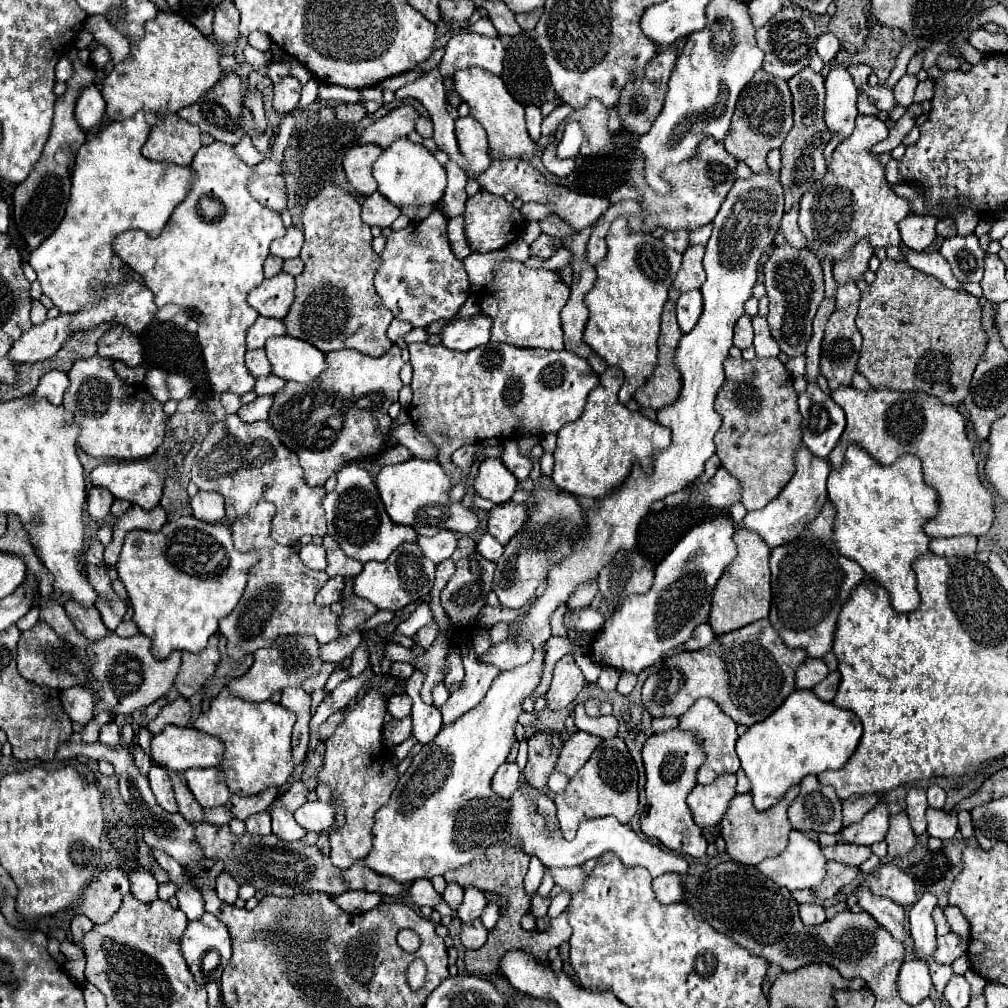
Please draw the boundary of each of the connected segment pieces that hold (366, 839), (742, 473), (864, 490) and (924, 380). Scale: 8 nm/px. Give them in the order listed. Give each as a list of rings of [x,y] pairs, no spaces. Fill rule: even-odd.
[[[368,687],[358,703],[346,709],[344,721],[326,741],[324,767],[320,769],[318,779],[334,789],[334,807],[342,805],[346,809],[346,823],[330,833],[330,859],[340,869],[354,865],[370,853],[374,815],[390,801],[390,793],[398,783],[396,768],[390,766],[390,761],[386,762],[388,749],[382,745],[382,727],[388,713],[386,707],[388,697],[380,691],[380,687]]]
[[[728,357],[724,361],[726,369],[726,381],[716,397],[714,409],[724,417],[722,427],[718,429],[714,443],[716,443],[716,455],[722,461],[722,467],[728,469],[742,485],[742,505],[750,509],[762,509],[766,503],[770,503],[794,477],[796,461],[794,453],[798,451],[802,443],[802,431],[800,431],[800,413],[798,413],[798,395],[792,387],[792,377],[786,371],[784,363],[780,359],[732,359]]]
[[[850,443],[846,449],[846,459],[842,467],[832,467],[828,477],[828,501],[834,505],[834,545],[836,549],[856,561],[874,581],[878,581],[888,593],[892,607],[898,613],[914,611],[920,605],[920,595],[916,591],[916,577],[912,571],[912,561],[918,555],[928,553],[930,537],[924,535],[922,525],[936,515],[936,491],[924,483],[920,459],[916,455],[900,455],[892,465],[880,465],[874,461],[860,445]]]
[[[884,259],[876,271],[876,279],[862,291],[856,327],[862,333],[862,349],[858,373],[864,375],[872,389],[892,391],[924,391],[938,397],[944,405],[960,405],[970,391],[970,379],[980,355],[986,349],[986,333],[982,329],[982,309],[978,299],[966,291],[952,291],[936,277],[924,275],[906,261]]]

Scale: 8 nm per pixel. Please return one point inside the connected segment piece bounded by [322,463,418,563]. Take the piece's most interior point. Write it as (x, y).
(356, 518)

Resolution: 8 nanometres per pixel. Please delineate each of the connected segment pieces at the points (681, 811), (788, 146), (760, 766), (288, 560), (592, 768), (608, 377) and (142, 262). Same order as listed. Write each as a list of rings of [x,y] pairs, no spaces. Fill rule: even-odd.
[[[666,731],[652,735],[644,749],[642,759],[646,767],[646,815],[640,817],[640,829],[648,839],[660,841],[666,849],[688,855],[694,859],[706,857],[706,839],[702,837],[700,827],[694,823],[692,813],[686,805],[688,793],[696,785],[696,771],[704,761],[704,753],[694,739],[694,733],[688,731]]]
[[[810,67],[802,69],[796,77],[788,81],[792,97],[794,97],[794,127],[790,129],[788,137],[784,139],[784,145],[780,147],[782,151],[782,171],[780,171],[780,181],[784,187],[784,197],[786,197],[786,209],[792,209],[802,195],[812,189],[820,177],[826,173],[826,163],[824,163],[824,147],[830,141],[830,133],[824,125],[824,79],[820,73],[814,73]]]
[[[794,691],[772,717],[752,725],[736,741],[736,753],[750,781],[754,807],[766,811],[806,775],[820,775],[828,769],[844,767],[854,755],[860,737],[862,723],[852,711],[824,703],[812,691]]]
[[[260,501],[252,513],[232,523],[232,537],[240,551],[256,549],[260,553],[258,567],[248,573],[246,591],[236,609],[220,621],[220,633],[226,637],[226,653],[232,661],[242,663],[246,655],[256,649],[274,645],[282,635],[314,635],[320,645],[340,637],[338,615],[330,607],[318,607],[314,597],[324,587],[328,575],[322,571],[308,569],[296,549],[278,545],[270,535],[270,519],[274,517],[274,505]]]
[[[620,737],[606,739],[592,753],[588,763],[570,779],[564,793],[554,797],[558,807],[558,821],[561,832],[568,840],[572,840],[583,819],[614,815],[620,823],[628,823],[638,809],[638,771],[630,759],[626,743]],[[614,755],[614,761],[610,759]]]
[[[608,367],[602,375],[600,375],[600,383],[598,387],[594,387],[588,395],[588,403],[586,403],[586,409],[584,413],[572,421],[572,423],[566,423],[560,431],[558,431],[558,447],[554,451],[554,473],[552,473],[552,481],[572,493],[572,495],[582,495],[582,497],[604,497],[604,493],[616,485],[620,485],[626,475],[630,473],[632,469],[632,463],[638,461],[640,465],[648,465],[650,463],[650,457],[668,447],[670,445],[670,429],[668,427],[662,427],[658,425],[656,421],[650,421],[646,419],[644,415],[640,413],[634,413],[630,409],[626,409],[624,405],[618,403],[616,395],[620,391],[624,383],[624,375],[618,367]]]
[[[218,141],[200,147],[192,161],[196,181],[184,203],[174,209],[164,231],[152,239],[144,231],[126,231],[114,241],[114,253],[124,265],[142,275],[158,307],[172,303],[182,309],[200,311],[197,339],[206,359],[208,379],[218,393],[230,391],[244,395],[256,383],[244,365],[244,353],[246,331],[256,321],[258,311],[246,303],[246,295],[262,283],[262,265],[270,255],[270,243],[282,237],[286,229],[280,213],[252,199],[246,183],[256,173],[278,174],[278,165],[272,160],[248,167],[236,157],[230,145]],[[202,199],[212,199],[212,219],[198,213]]]

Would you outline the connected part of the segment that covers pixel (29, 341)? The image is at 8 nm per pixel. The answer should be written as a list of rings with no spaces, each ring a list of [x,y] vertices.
[[[60,313],[56,319],[46,319],[40,325],[32,325],[20,339],[12,345],[8,359],[16,365],[32,365],[38,361],[46,361],[58,353],[62,343],[70,337],[68,333],[70,315]]]

